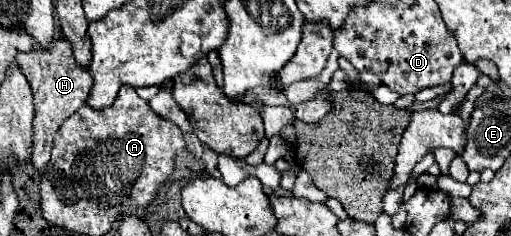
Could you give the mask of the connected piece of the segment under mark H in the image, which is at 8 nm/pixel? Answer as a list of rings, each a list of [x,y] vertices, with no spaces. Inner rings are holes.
[[[56,40],[50,44],[50,48],[36,48],[34,52],[18,56],[18,66],[32,86],[34,106],[36,106],[32,164],[40,174],[44,174],[44,170],[50,162],[54,132],[60,128],[60,124],[68,116],[72,116],[82,104],[86,104],[86,98],[92,88],[92,76],[76,64],[68,40]]]

